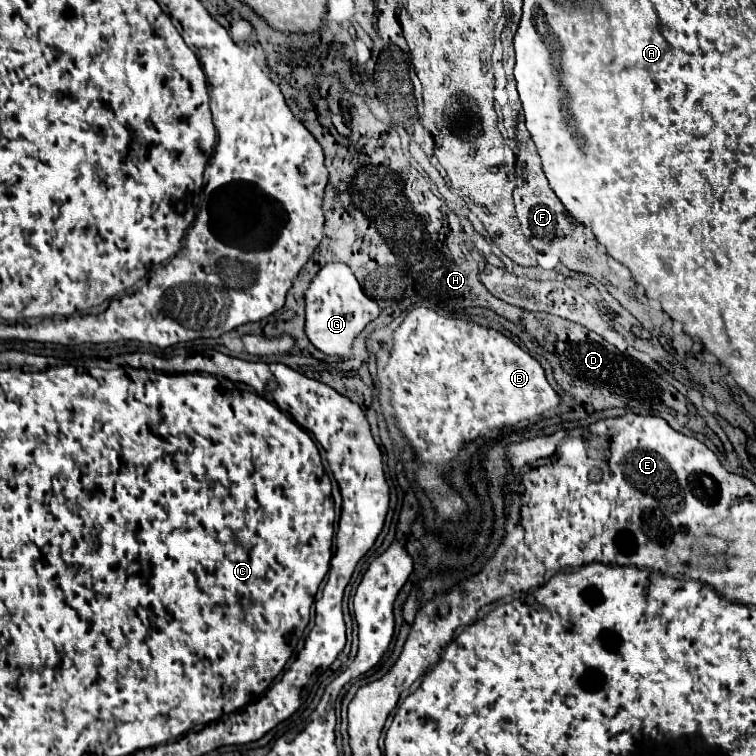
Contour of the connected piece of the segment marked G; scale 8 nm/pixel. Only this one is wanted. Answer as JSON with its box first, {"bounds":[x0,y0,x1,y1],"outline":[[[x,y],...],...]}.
{"bounds":[305,261,379,357],"outline":[[[335,261],[323,265],[315,275],[315,279],[311,281],[305,293],[305,313],[307,313],[305,333],[309,341],[327,355],[347,357],[353,339],[363,331],[363,327],[369,321],[373,321],[379,315],[379,305],[363,293],[351,267],[347,267],[347,263]]]}

